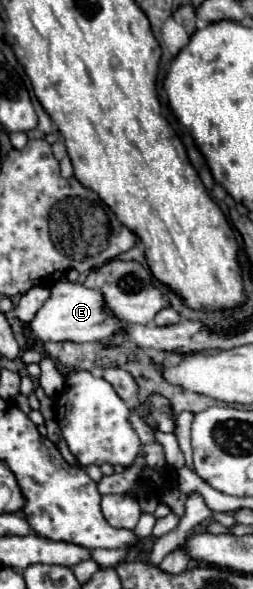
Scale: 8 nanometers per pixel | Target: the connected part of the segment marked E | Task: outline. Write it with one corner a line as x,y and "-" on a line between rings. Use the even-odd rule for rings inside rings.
61,280
53,284
49,300
23,328
23,336
35,342
99,342
123,332
119,320
103,308
103,296
97,290
89,290
81,282

